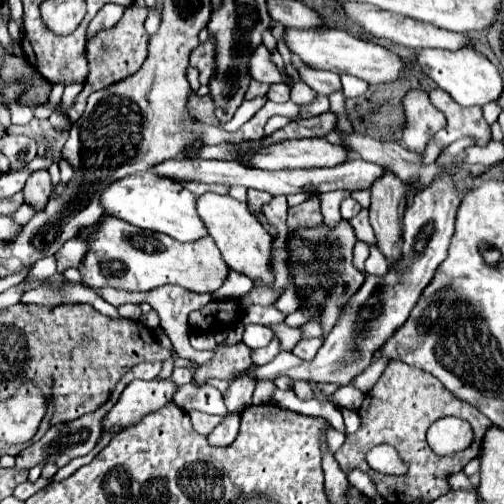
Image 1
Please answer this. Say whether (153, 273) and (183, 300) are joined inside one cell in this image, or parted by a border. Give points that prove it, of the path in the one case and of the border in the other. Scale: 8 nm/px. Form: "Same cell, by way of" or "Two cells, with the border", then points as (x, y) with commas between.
Two cells, with the border (94, 289), (114, 287), (115, 289), (125, 291), (150, 291), (163, 285), (175, 284), (195, 293), (212, 294)

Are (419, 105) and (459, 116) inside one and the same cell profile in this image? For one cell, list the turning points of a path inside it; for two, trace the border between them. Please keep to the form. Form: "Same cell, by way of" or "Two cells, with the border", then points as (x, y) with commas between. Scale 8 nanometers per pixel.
Two cells, with the border (424, 148), (427, 148), (432, 136), (435, 136), (441, 129), (446, 127), (445, 116), (441, 111), (436, 110), (432, 100), (429, 99), (429, 94)

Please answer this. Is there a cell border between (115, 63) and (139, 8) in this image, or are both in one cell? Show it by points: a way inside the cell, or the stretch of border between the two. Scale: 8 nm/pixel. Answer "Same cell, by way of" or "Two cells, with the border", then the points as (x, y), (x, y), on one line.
Same cell, by way of (136, 39)

